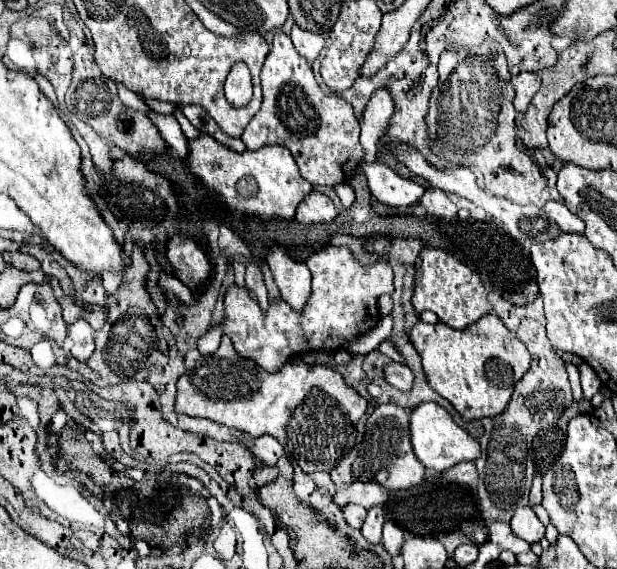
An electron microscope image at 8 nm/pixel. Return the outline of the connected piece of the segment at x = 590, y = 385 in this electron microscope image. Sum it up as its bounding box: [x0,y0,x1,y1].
[579,364,601,400]

